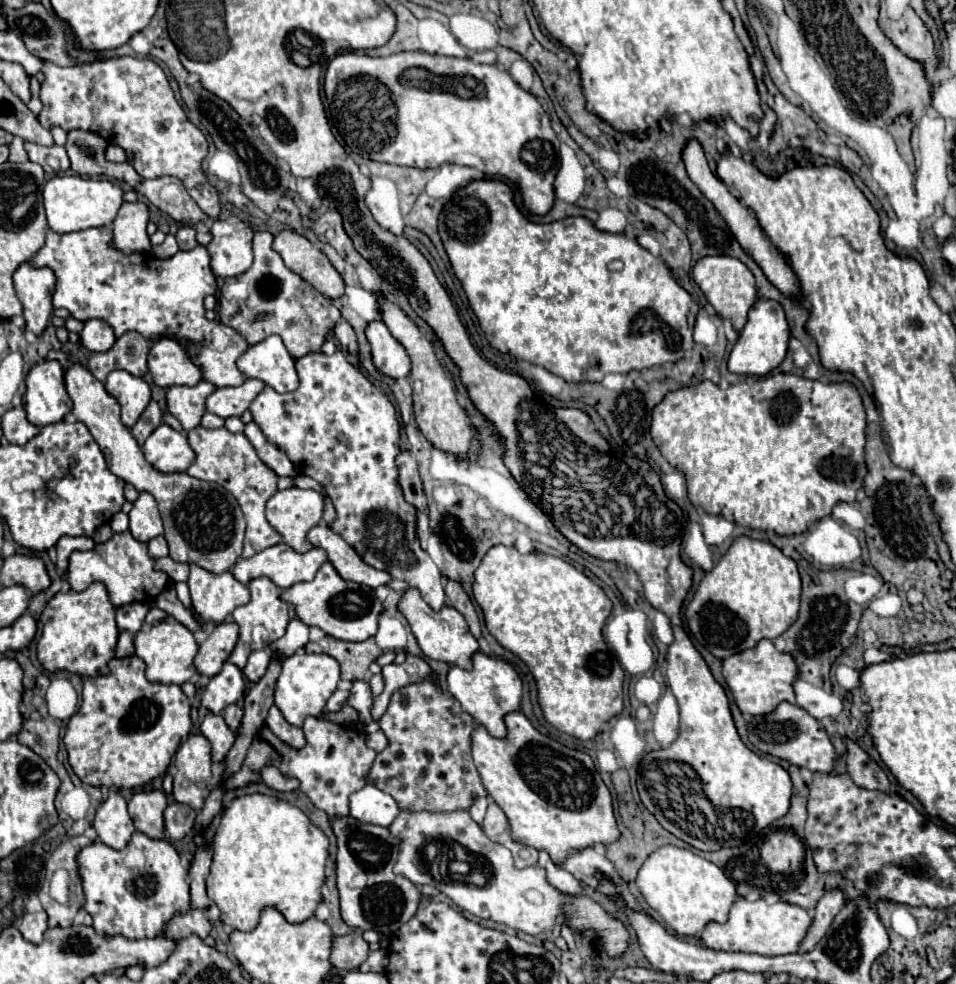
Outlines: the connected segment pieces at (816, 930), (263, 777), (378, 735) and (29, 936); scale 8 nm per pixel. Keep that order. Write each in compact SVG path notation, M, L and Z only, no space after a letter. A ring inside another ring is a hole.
M834 888L830 892L826 892L818 904L816 904L816 912L814 912L814 922L806 934L806 938L802 940L802 950L812 950L818 940L826 934L828 926L832 924L834 916L842 910L842 906L846 904L846 896L840 888Z
M268 764L264 768L260 768L260 782L266 784L268 788L274 788L278 792L288 792L288 790L296 790L300 786L300 782L296 778L288 778L284 774L280 774L280 770L276 770L274 764Z
M376 730L376 732L372 732L372 734L366 734L366 742L368 742L368 748L372 748L372 750L376 750L376 752L384 750L386 744L388 744L388 740L386 740L386 736L384 736L382 730Z
M40 910L40 912L34 912L34 914L24 914L18 930L22 932L22 936L28 940L28 942L34 942L34 944L40 944L42 942L42 936L46 932L46 912Z

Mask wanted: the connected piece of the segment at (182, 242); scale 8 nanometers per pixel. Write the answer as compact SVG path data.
M182 226L176 234L176 240L178 240L180 250L190 250L196 246L196 230L190 226Z

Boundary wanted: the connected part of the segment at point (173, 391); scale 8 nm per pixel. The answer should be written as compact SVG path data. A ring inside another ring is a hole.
M200 380L196 386L170 386L166 394L168 410L180 420L186 432L196 428L206 412L206 398L214 392L212 382Z

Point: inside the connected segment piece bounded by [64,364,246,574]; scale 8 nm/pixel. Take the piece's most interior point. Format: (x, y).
(203, 525)

